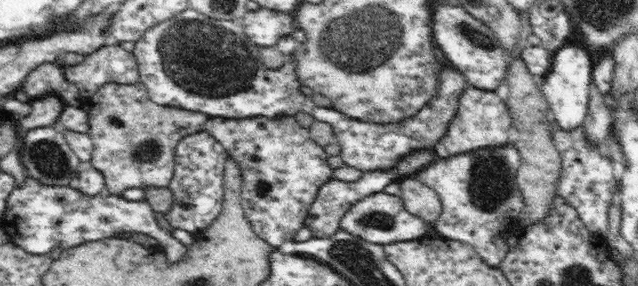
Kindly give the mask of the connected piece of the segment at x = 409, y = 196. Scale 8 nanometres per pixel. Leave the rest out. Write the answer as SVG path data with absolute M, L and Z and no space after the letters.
M414 176L404 177L399 184L399 196L408 212L429 223L438 219L438 215L442 213L442 204L433 189L420 183Z

